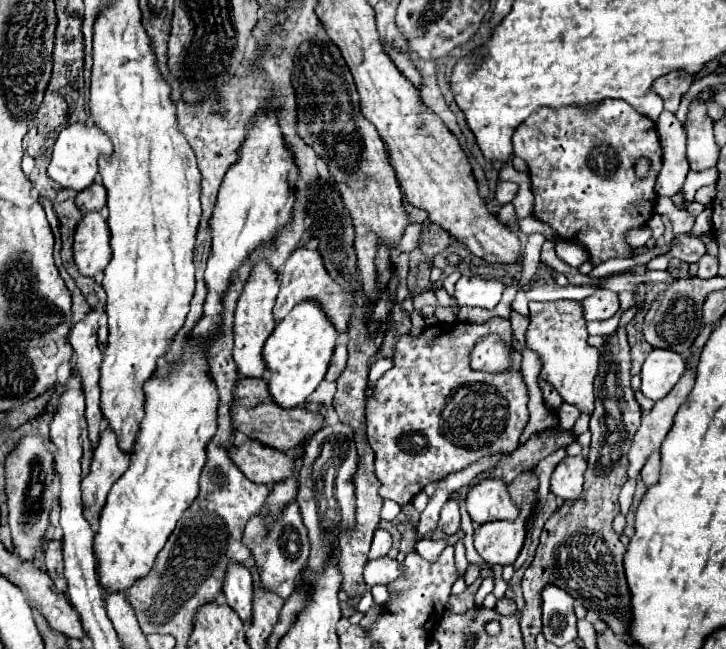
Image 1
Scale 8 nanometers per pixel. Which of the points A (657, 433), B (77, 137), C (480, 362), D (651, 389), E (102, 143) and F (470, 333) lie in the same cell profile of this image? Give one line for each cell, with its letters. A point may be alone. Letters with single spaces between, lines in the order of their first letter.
A
B E
C
D
F

